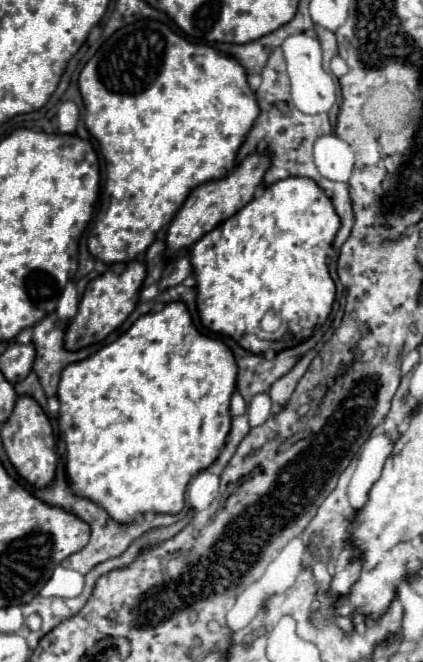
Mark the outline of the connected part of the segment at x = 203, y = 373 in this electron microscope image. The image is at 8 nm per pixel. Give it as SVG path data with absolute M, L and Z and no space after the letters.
M173 301L173 303L167 303L157 313L141 315L125 335L121 335L113 343L101 347L87 359L67 365L63 369L63 375L59 381L59 391L57 391L57 397L61 403L61 409L59 409L59 453L65 461L67 479L71 483L71 489L75 491L75 495L93 499L119 523L129 523L131 519L135 519L137 513L147 513L147 511L179 513L185 505L183 495L185 495L185 487L187 487L189 479L193 475L197 475L199 471L207 469L217 459L217 455L221 453L221 447L225 445L225 437L231 427L229 401L235 391L235 375L237 375L237 367L235 367L235 357L231 355L231 349L221 339L211 339L209 335L203 335L193 325L191 313L183 301Z

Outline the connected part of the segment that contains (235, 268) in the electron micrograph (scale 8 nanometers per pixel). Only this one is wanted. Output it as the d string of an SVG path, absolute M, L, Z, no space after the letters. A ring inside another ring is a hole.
M287 177L269 187L263 195L249 201L233 217L205 233L191 247L191 265L195 271L197 309L203 327L213 333L233 337L247 351L265 353L267 349L283 349L307 339L331 313L335 299L335 283L327 269L327 251L339 231L341 219L333 209L325 191L309 177ZM265 311L277 311L283 319L275 333L261 329Z

